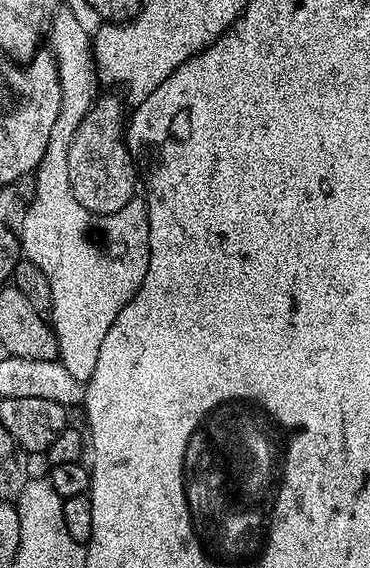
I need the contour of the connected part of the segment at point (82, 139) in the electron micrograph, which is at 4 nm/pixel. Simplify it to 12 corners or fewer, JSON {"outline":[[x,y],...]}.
{"outline":[[98,96],[70,143],[92,213],[137,196],[125,102]]}

